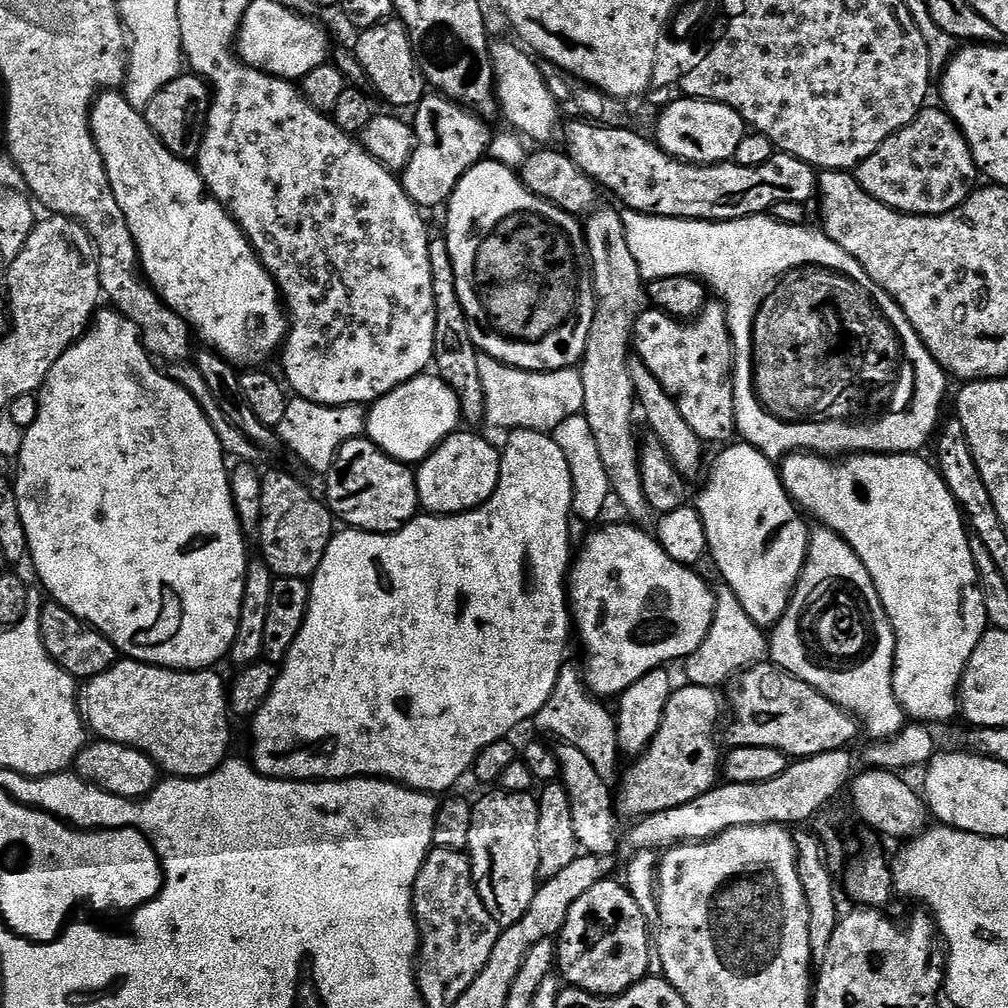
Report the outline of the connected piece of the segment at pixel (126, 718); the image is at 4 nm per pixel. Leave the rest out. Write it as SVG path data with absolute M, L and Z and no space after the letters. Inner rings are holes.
M120 658L110 666L110 670L83 681L78 688L78 699L80 717L84 719L85 729L91 735L93 732L93 737L138 749L169 777L208 776L229 755L226 680L216 670L173 670L156 664L143 664L140 660Z

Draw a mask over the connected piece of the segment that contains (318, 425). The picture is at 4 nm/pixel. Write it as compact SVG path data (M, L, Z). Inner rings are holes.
M299 398L289 399L278 429L278 440L285 444L312 472L326 474L338 450L346 442L361 439L366 432L366 412L359 404L326 406Z

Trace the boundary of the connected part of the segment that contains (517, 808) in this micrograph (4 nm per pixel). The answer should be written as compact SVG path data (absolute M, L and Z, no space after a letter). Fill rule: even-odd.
M519 792L497 793L475 801L466 855L484 909L497 929L503 930L526 914L526 906L530 906L538 887L537 801Z

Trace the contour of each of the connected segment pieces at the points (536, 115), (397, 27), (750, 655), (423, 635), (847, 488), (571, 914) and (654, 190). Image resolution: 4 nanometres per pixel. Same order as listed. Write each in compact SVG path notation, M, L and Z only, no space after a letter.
M504 40L498 41L497 44L495 41L491 45L492 74L496 78L498 108L502 116L504 112L505 118L508 119L509 129L515 130L521 137L529 136L530 139L537 140L537 145L544 146L551 141L548 139L555 132L557 135L558 105L556 99L550 94L546 82L542 82L539 63L523 47L520 48L515 48L514 45L507 44Z
M389 18L373 28L363 29L359 35L354 55L362 66L365 81L369 85L372 83L371 91L376 91L386 103L393 104L396 108L415 109L426 95L426 81L414 58L412 43L403 24L399 19Z
M727 586L717 587L715 594L716 609L710 634L706 634L702 646L698 646L698 650L694 650L694 654L690 654L688 659L683 661L682 668L685 676L683 679L687 683L719 689L727 685L739 672L761 663L769 655L770 640L765 629L750 622L750 616L742 610L742 604Z
M518 428L507 433L508 445L503 445L500 457L500 477L498 486L490 499L469 512L459 512L456 516L433 516L420 514L408 521L396 532L362 532L359 530L340 530L333 535L328 544L326 554L318 566L318 570L310 577L308 590L308 609L306 618L302 622L302 630L298 630L298 638L294 638L294 646L286 654L283 664L279 665L276 673L276 681L266 698L266 702L256 711L252 724L252 757L250 763L262 776L271 776L278 780L355 780L357 778L383 778L404 785L405 788L413 788L415 792L429 794L441 794L447 788L452 788L456 780L469 775L474 758L486 746L494 742L511 737L511 732L519 724L524 724L538 714L542 706L550 698L551 691L558 679L559 668L566 661L564 651L568 648L568 628L570 632L570 596L566 591L566 581L570 576L570 561L574 556L574 544L568 541L568 520L572 516L572 479L570 478L570 466L566 462L566 454L558 450L558 446L552 441L551 435L543 432L531 432L525 428Z
M798 451L793 452L790 456L785 456L779 461L778 471L780 473L780 483L783 484L784 489L787 490L789 496L792 497L793 504L799 506L817 525L829 528L832 532L836 532L842 539L849 544L849 546L854 550L854 554L858 554L858 558L866 566L866 570L870 574L870 578L874 582L874 586L878 590L878 598L880 599L883 615L886 617L887 627L890 629L890 636L896 639L896 647L894 647L894 653L896 656L896 664L892 669L890 669L892 674L892 685L894 686L894 694L898 698L898 702L903 706L905 713L913 721L923 722L930 725L935 725L937 722L944 722L940 720L952 720L955 716L958 716L958 689L960 686L960 679L962 674L966 670L966 666L970 662L970 654L974 654L974 646L978 646L980 639L984 637L985 632L988 631L990 625L988 619L986 618L986 606L984 605L984 599L982 598L982 590L980 589L980 579L978 578L978 570L974 566L974 554L970 554L970 532L966 527L966 521L964 518L964 513L960 511L960 507L956 505L956 499L950 494L950 490L946 486L946 482L942 477L940 477L939 471L931 463L928 464L923 460L923 455L920 454L852 454L847 458L841 459L839 463L835 459L829 458L827 456L818 456L811 452Z
M609 878L590 886L574 906L570 906L556 944L556 963L565 985L580 988L591 996L621 996L630 986L640 983L648 976L648 954L650 951L650 924L642 914L638 902L634 902L627 887L620 888Z
M575 118L567 121L569 124L562 128L562 136L564 132L564 144L562 144L563 151L567 152L568 156L578 166L578 170L582 170L589 176L590 179L596 181L597 185L605 193L613 192L618 199L625 205L623 206L627 211L640 212L644 216L661 216L662 218L674 218L675 220L710 220L719 222L721 220L741 220L747 216L759 216L772 210L775 204L808 204L817 199L818 196L818 172L812 165L802 162L798 158L794 158L790 154L782 151L777 151L775 156L770 158L770 162L766 162L762 166L738 166L734 162L726 164L687 164L681 160L676 160L670 154L666 154L662 149L648 137L639 136L636 132L631 132L631 127L625 126L623 128L603 128L600 124L590 124L586 120L577 120Z

